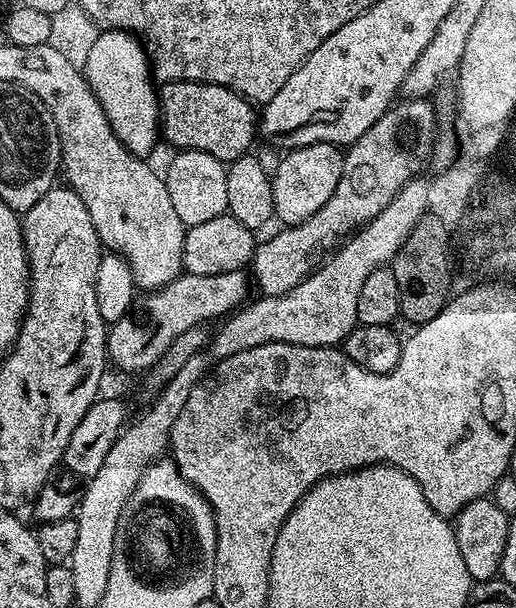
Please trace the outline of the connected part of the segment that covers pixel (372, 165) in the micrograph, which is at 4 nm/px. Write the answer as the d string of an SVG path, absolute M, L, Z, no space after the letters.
M426 98L403 99L391 106L358 141L345 149L340 182L336 182L332 198L328 198L328 202L324 202L324 206L320 206L312 218L283 227L283 232L276 233L263 244L261 241L255 247L252 280L261 295L288 294L288 290L292 290L314 271L319 261L335 245L376 218L376 214L380 214L380 210L384 210L384 206L396 198L399 190L421 173L418 171L422 163L431 157L436 143L434 108L430 102Z

